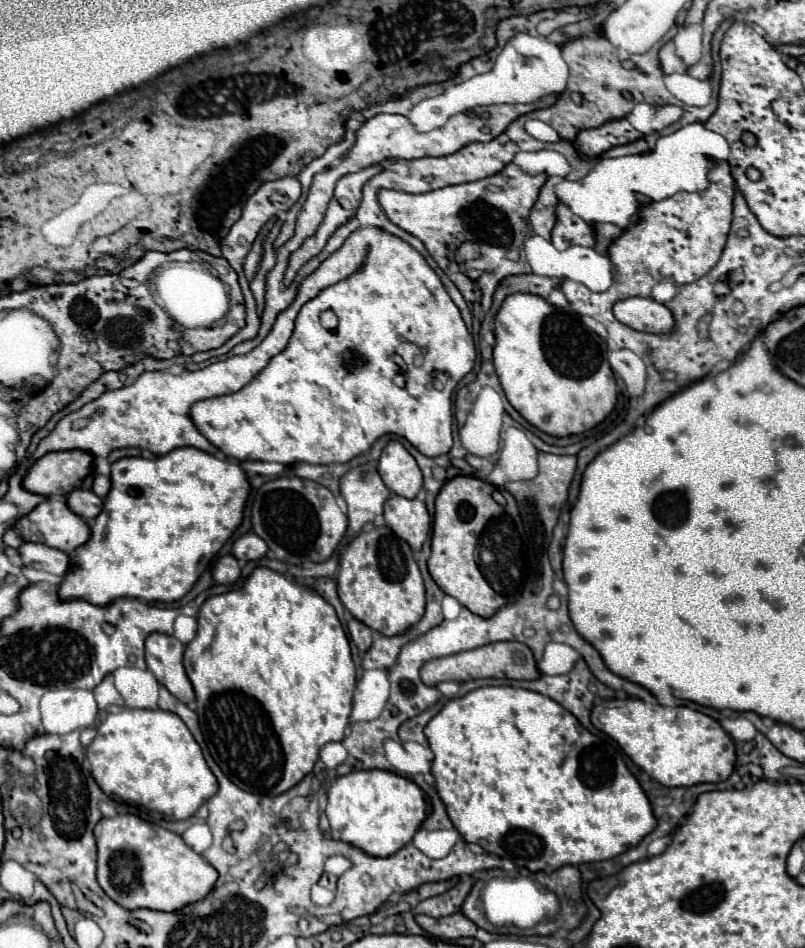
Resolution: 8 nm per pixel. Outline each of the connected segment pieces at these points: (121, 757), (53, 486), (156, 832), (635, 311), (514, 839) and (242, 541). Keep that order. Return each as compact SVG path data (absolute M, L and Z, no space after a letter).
M119 709L107 713L107 717L97 727L93 743L87 747L87 761L91 765L93 779L103 789L105 795L113 799L133 801L151 811L159 811L171 819L191 817L209 797L219 789L215 775L205 763L201 747L193 739L187 725L179 715L163 709Z
M85 451L47 453L23 477L23 489L37 495L67 495L91 471L93 457Z
M125 813L125 815L111 817L111 819L101 819L95 825L95 839L97 839L97 849L99 849L97 881L101 889L125 909L145 907L145 909L155 909L155 911L177 911L189 903L203 899L217 881L215 867L209 865L189 845L185 845L181 835L165 827L153 825L137 815Z
M629 297L617 301L613 315L623 325L645 333L669 333L675 323L671 311L651 297Z
M479 687L469 691L463 697L451 699L427 725L425 725L425 737L429 741L429 747L433 751L433 763L431 773L435 777L435 789L447 809L447 815L455 829L461 833L461 837L467 843L475 843L483 847L487 853L511 859L517 867L525 867L531 873L535 871L555 871L563 865L581 865L591 861L605 861L621 855L629 847L635 847L645 835L649 835L657 827L657 819L651 811L651 805L637 783L637 779L627 769L621 751L615 747L615 741L605 735L593 735L589 733L567 709L563 709L559 703L551 701L549 697L543 697L535 691L527 689L515 689L515 687Z
M247 533L235 539L231 551L241 561L253 561L253 559L261 559L267 553L267 543L261 537L255 537L255 533Z

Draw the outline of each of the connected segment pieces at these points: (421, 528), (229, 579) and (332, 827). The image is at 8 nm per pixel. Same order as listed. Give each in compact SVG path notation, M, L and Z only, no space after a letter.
M391 495L385 505L385 525L405 539L413 551L421 549L423 541L431 529L431 517L423 501L407 499L401 495Z
M225 555L225 557L219 557L217 563L213 565L213 579L217 583L223 583L223 585L231 585L239 579L241 575L241 569L237 565L237 559L233 555Z
M351 771L337 777L327 789L325 817L329 819L329 835L363 849L371 857L389 857L403 845L411 843L415 831L427 817L425 793L409 779L389 771Z

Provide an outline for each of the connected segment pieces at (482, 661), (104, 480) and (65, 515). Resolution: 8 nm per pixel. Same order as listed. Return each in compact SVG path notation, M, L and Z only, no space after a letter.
M505 641L505 643L489 643L471 651L461 651L449 657L439 657L427 661L421 671L421 681L425 685L437 685L441 681L469 681L469 679L485 679L485 677L507 677L507 679L537 679L541 673L537 671L533 653L527 645L519 641Z
M95 475L93 487L91 487L91 491L93 491L95 495L99 495L99 497L105 497L105 495L109 493L109 487L111 487L111 481L109 481L109 477L105 477L105 475Z
M47 497L45 501L41 501L35 509L31 509L31 513L17 519L15 527L17 527L17 531L21 531L23 541L43 543L43 545L59 549L63 553L71 553L73 549L83 545L87 541L87 537L89 537L89 523L83 521L79 515L75 515L67 507L67 503L63 499L59 499L59 497Z

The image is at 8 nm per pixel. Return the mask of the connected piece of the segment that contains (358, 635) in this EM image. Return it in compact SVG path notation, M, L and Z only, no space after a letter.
M351 619L349 625L347 625L347 629L349 629L349 635L351 635L351 639L355 641L355 645L359 647L361 653L371 647L373 629L369 629L365 623L361 623L361 621L357 621L357 619Z

